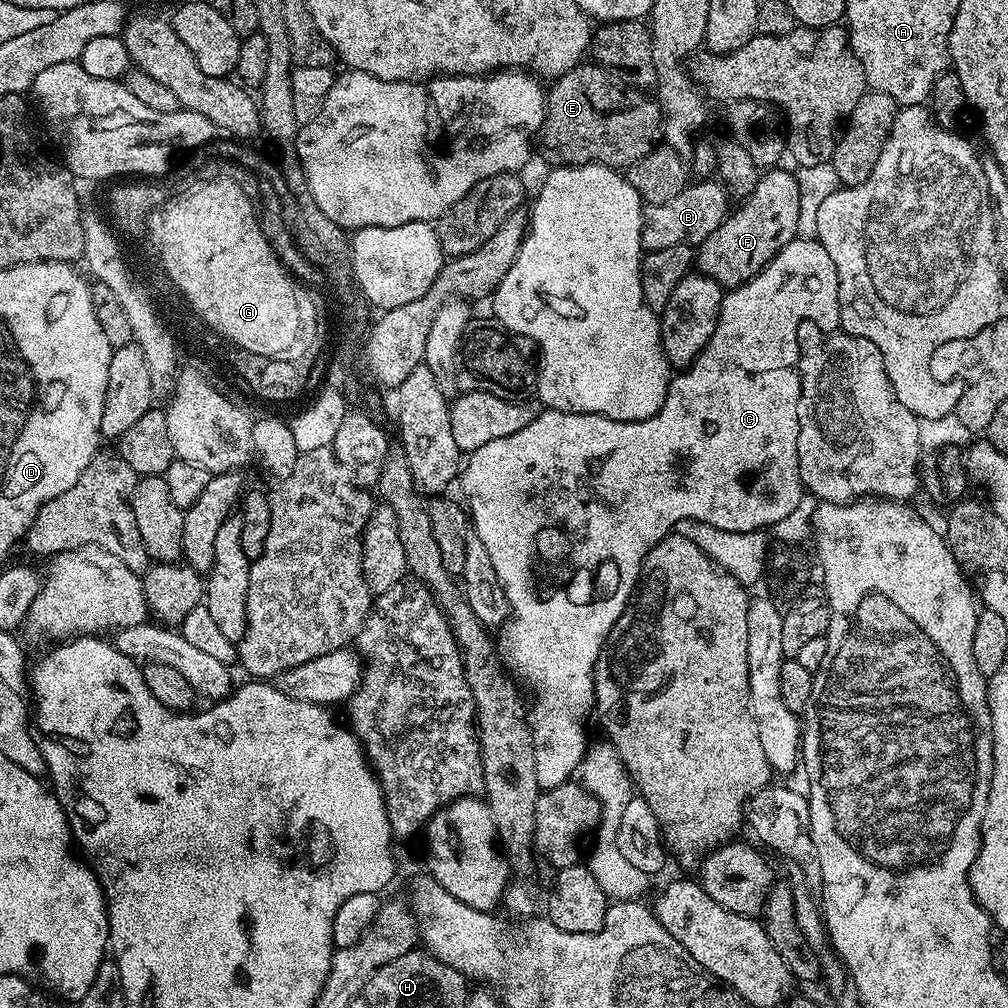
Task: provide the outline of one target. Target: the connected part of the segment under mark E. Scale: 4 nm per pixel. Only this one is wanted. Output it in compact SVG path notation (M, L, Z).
M581 62L572 68L565 76L555 77L551 81L550 87L546 92L546 103L544 105L544 121L540 127L538 133L538 152L544 155L544 160L548 163L548 166L563 166L566 168L573 168L574 166L582 166L583 164L601 164L607 168L614 168L617 170L627 170L632 167L633 164L637 164L642 158L646 158L646 154L650 154L652 149L657 147L658 141L661 139L660 133L660 108L655 99L649 98L647 100L645 93L640 90L627 90L623 92L614 81L613 78L605 69L597 66L592 62Z

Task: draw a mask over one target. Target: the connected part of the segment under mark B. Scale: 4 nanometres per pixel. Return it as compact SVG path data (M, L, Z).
M700 178L689 183L670 202L650 204L644 208L644 229L642 245L647 251L662 250L662 246L678 246L691 244L698 246L724 221L729 211L730 193L723 183L716 178Z

